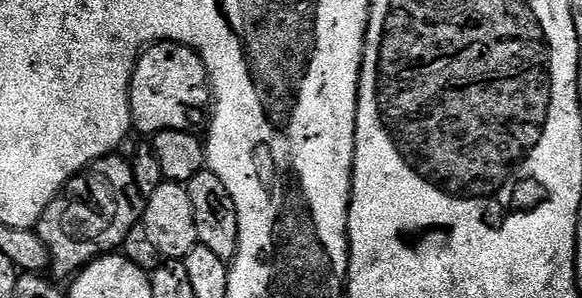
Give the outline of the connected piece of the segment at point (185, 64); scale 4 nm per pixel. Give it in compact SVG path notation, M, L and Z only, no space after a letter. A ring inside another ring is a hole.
M153 43L150 47L146 48L140 54L139 60L135 63L135 72L133 73L133 77L131 78L131 89L129 92L129 106L131 109L131 122L133 124L134 130L136 132L140 131L143 134L143 137L153 137L159 131L190 131L194 132L195 127L204 126L205 123L205 115L203 119L203 106L210 104L212 102L213 96L211 94L211 84L209 82L209 76L207 70L205 69L205 65L201 61L201 57L193 48L186 47L185 45L181 45L180 43Z

